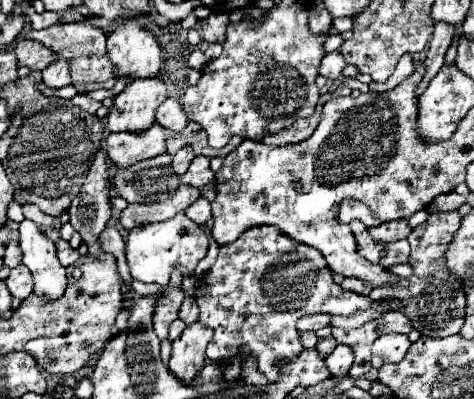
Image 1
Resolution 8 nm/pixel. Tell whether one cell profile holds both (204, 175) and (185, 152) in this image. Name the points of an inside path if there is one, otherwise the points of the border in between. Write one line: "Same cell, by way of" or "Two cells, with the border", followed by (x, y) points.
Two cells, with the border (181, 178), (186, 174), (186, 171), (188, 170), (188, 167), (190, 166), (190, 163), (192, 162), (192, 159), (194, 159), (195, 156)

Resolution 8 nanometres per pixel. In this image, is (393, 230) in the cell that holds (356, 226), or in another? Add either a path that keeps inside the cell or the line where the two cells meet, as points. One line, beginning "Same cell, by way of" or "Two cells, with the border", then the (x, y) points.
Two cells, with the border (368, 227), (368, 231), (372, 236), (373, 242), (376, 243), (388, 244), (399, 241), (400, 239), (407, 239)

